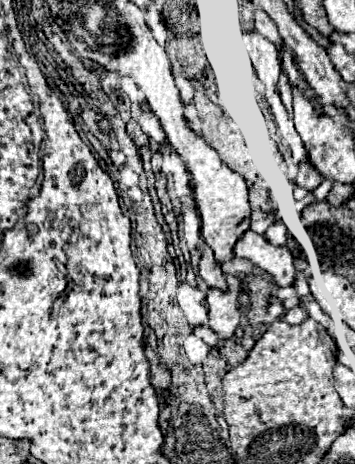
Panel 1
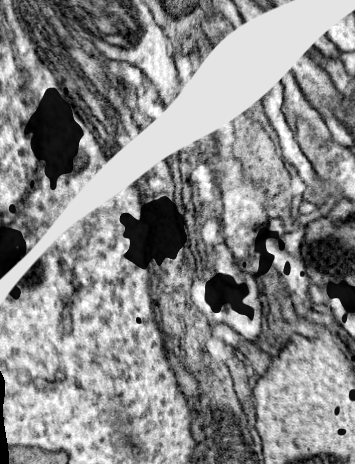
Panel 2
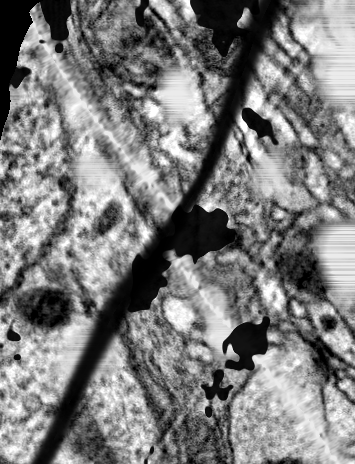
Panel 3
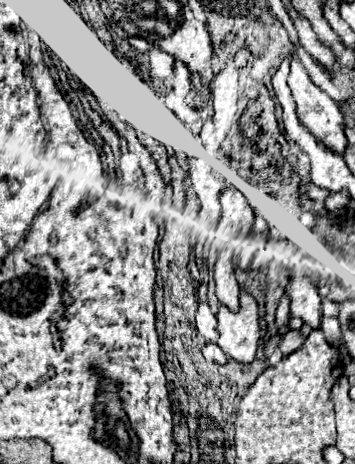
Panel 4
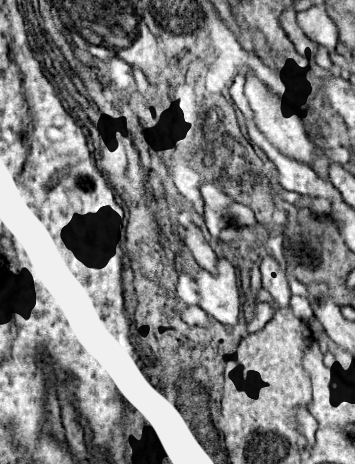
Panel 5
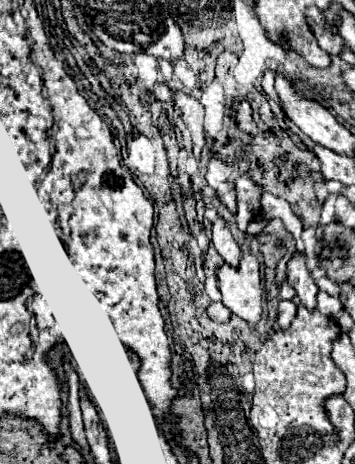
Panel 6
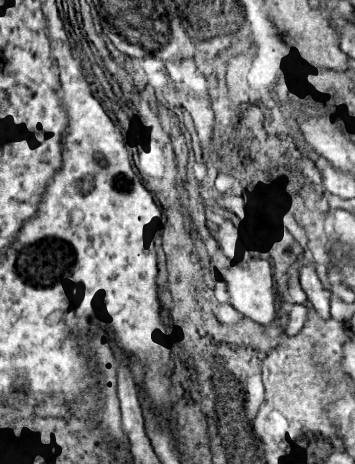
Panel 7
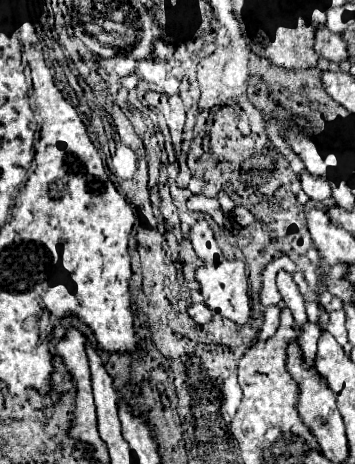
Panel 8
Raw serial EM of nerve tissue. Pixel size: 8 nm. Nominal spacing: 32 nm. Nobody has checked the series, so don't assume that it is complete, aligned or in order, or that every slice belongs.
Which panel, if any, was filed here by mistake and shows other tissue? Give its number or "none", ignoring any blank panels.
none

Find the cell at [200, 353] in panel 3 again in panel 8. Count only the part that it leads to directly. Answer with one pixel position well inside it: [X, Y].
[200, 313]

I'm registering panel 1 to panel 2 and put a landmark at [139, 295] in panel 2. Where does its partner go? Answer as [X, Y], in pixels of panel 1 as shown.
[126, 290]

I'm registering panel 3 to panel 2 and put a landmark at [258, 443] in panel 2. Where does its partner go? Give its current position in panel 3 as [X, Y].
[229, 454]

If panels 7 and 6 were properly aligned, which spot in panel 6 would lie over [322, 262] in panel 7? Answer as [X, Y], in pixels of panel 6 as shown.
[313, 255]

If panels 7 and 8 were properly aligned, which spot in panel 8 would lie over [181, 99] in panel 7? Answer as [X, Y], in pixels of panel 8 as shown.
[154, 102]

